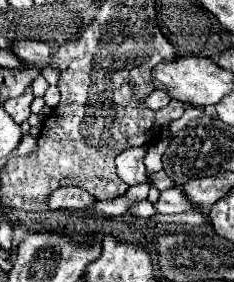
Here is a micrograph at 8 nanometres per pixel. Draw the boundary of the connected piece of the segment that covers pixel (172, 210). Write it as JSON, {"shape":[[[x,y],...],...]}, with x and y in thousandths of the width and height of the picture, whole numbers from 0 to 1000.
{"shape":[[[718,667],[684,688],[684,709],[658,723],[684,759],[761,759],[761,752],[838,752],[846,738],[786,702],[769,667]]]}

